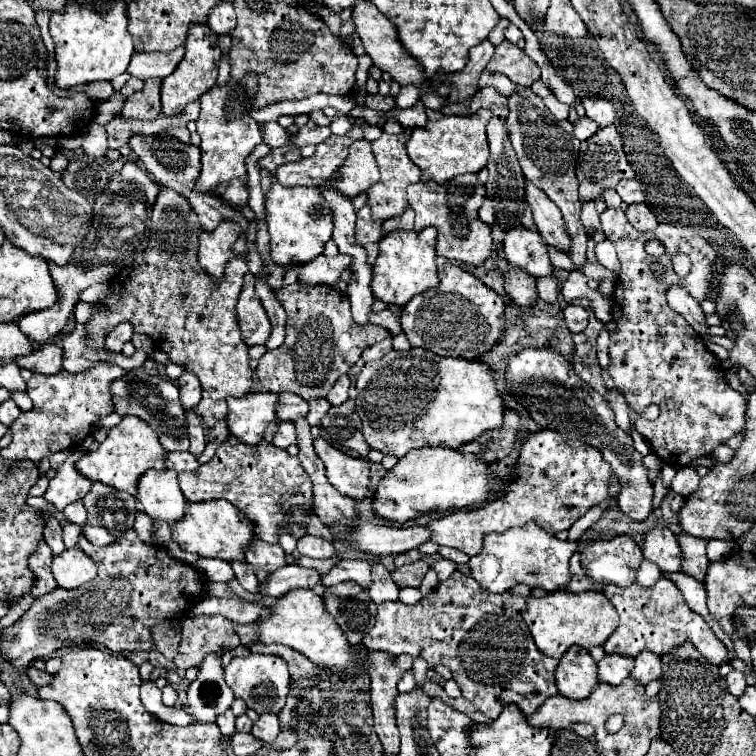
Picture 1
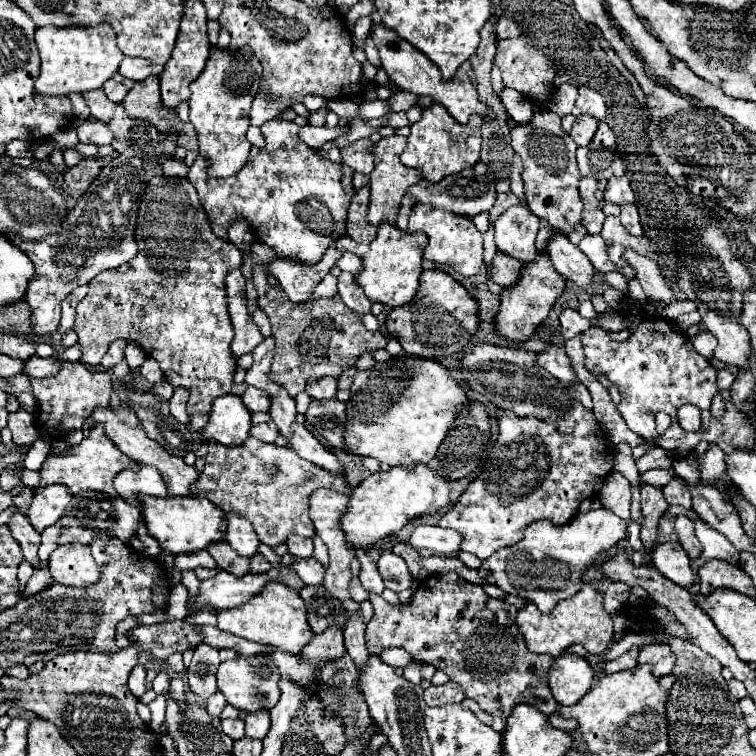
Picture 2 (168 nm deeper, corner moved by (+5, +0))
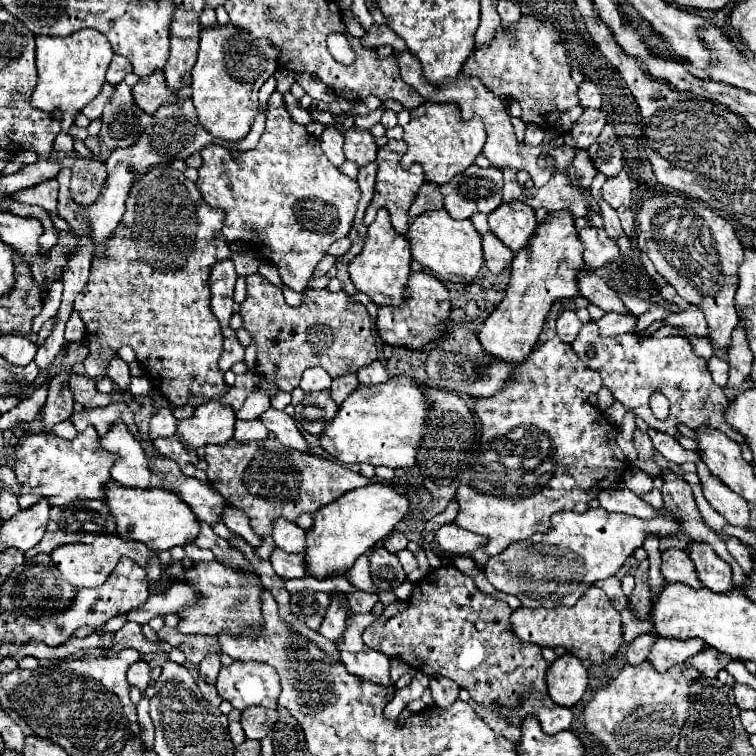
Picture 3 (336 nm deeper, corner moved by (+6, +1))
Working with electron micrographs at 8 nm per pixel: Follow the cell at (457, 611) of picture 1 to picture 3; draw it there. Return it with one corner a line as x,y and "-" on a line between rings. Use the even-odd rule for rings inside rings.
444,565
414,583
404,613
388,621
376,619
364,631
364,643
388,657
400,657
428,677
442,675
456,681
488,711
516,711
526,693
546,693
550,663
542,657
540,647
516,639
510,629
510,615
508,603
482,593
454,565

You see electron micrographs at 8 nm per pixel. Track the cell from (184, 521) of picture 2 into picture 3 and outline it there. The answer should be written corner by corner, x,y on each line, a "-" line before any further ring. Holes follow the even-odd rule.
116,481
106,483
106,503
112,507
112,515
118,525
118,535
134,541
142,541
152,551
166,551
176,545
192,543
200,533
200,521
192,509
180,501
176,493
164,487
150,489
128,489

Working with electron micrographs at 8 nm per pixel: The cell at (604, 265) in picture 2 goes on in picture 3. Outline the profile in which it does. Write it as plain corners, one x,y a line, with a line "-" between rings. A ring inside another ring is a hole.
586,227
578,233
582,245
584,245
584,263
590,269
598,269
604,267
612,261
618,259
618,247
614,239
608,239
604,229
596,229
596,227

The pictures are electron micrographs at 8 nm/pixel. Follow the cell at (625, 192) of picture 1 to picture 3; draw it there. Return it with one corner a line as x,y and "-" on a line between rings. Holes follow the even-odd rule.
622,171
620,175
610,177
610,179
604,183
600,195
602,195
602,199
604,199
610,207
614,207
614,209
618,209
620,205
630,207
630,205
632,205
632,185
630,185
628,175

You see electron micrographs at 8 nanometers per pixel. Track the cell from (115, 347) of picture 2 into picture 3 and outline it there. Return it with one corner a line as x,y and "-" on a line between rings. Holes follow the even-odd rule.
114,355
114,357
110,359
110,363
108,363
108,367
106,367
106,375
108,375
122,391
128,389
128,385
130,385
128,365
126,365
118,355

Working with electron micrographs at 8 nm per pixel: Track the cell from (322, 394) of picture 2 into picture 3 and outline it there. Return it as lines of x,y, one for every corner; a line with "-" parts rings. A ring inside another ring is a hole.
314,367
314,369
304,371
302,381
300,381
300,389
302,389
304,393
330,389
330,385
332,385
332,377
330,377
324,369
320,369
320,367

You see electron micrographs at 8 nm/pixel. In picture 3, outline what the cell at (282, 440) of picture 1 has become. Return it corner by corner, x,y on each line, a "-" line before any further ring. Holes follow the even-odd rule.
260,419
254,421
238,421
234,437
236,441
250,441
250,439
268,439
268,429

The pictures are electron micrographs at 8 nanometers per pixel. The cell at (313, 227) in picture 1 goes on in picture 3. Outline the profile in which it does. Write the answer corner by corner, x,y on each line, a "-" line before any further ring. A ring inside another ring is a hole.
274,91
270,97
270,107
266,113
266,129
260,137
256,149
240,153
232,159
230,151
222,145
206,145
202,155
202,167
198,169
196,187
202,193
204,201
212,207
224,209
224,229
222,235
228,243
242,241
246,243
260,259
272,261
280,269
280,277
286,287
294,291
304,291
316,263
326,255
328,247
346,237
360,199
360,187
348,175
340,173
324,155
318,137
310,135
306,127
298,125
284,105
284,95

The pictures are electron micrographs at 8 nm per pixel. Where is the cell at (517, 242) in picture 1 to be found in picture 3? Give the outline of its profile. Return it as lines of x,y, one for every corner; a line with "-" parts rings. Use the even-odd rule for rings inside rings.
522,201
502,203
490,213
490,231
496,233
496,237
514,253
528,245
536,229
538,221
534,217
534,209

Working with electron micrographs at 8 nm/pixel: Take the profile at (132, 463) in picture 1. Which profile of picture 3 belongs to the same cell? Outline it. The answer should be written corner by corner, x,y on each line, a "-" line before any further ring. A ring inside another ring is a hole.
88,427
78,433
76,439
66,441
58,435
28,435
20,439
14,473
22,485
18,503
22,509
30,507
42,497
48,497
52,505
66,505
74,499
104,499
104,487
110,481
110,467
118,461
116,453
100,449
100,437
96,429

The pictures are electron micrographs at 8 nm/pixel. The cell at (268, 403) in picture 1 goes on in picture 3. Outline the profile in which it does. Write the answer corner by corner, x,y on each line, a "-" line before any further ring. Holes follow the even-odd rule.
218,399
202,403
190,419
180,421
176,437
192,449
204,445
224,445
234,437
236,413
232,407
222,405

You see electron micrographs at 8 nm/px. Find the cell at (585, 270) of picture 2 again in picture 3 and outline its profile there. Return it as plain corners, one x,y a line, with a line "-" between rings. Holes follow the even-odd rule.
580,269
578,277
578,291
580,295
584,295
590,303
598,305
602,311
616,311
616,313
628,313
628,309
624,307
624,303
620,301
620,297
616,295
616,291
612,291
604,279
600,279
594,271
590,269

